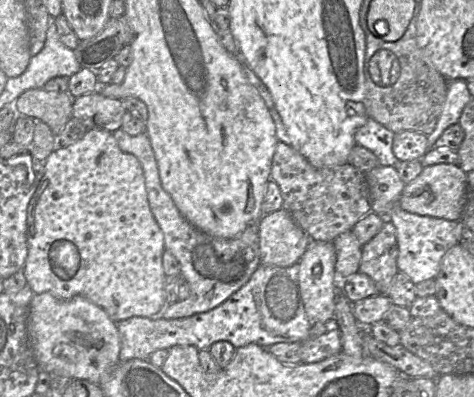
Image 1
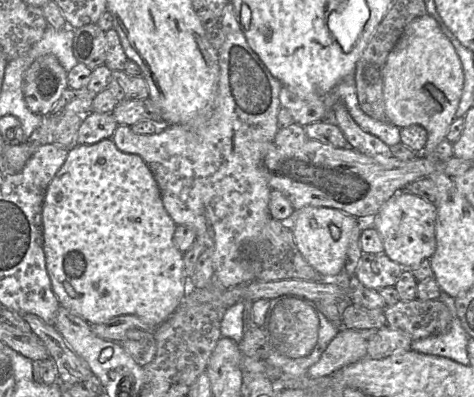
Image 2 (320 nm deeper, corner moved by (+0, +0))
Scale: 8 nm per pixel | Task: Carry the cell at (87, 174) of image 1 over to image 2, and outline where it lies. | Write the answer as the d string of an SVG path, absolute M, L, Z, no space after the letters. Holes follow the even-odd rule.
M111 138L95 144L78 144L66 148L69 149L66 160L49 183L42 206L43 247L54 295L60 306L89 324L102 323L120 315L134 315L151 326L158 326L175 311L184 298L188 289L188 278L183 271L182 253L173 241L176 224L163 207L160 190L149 167L140 156L120 151Z

